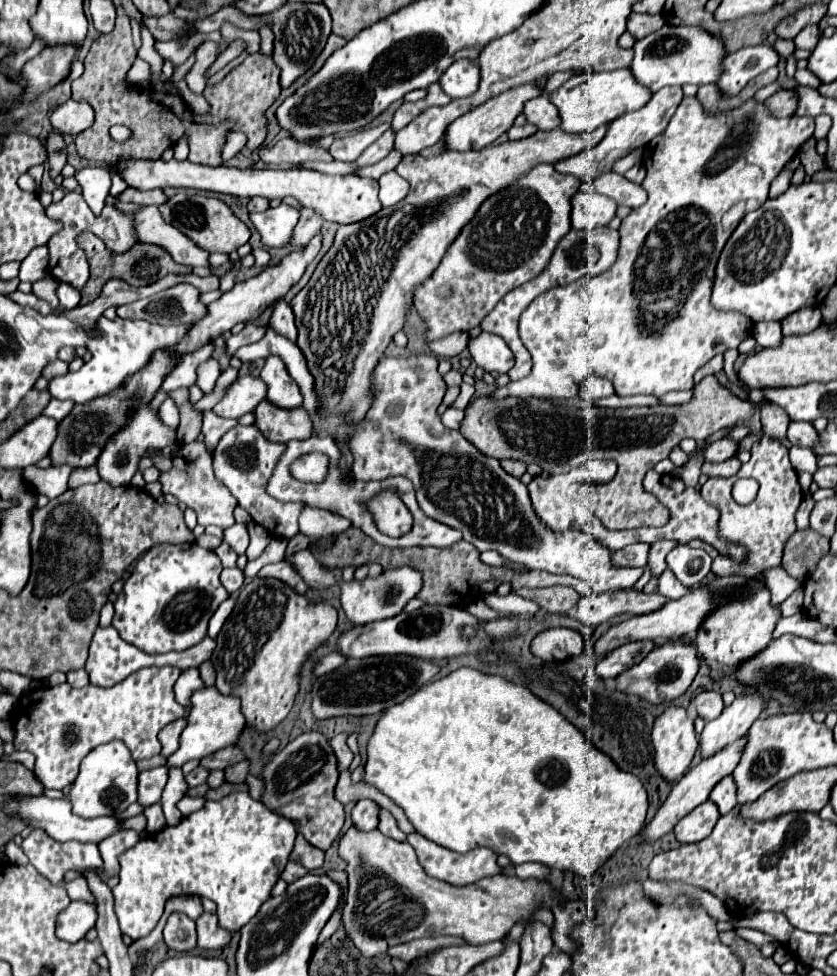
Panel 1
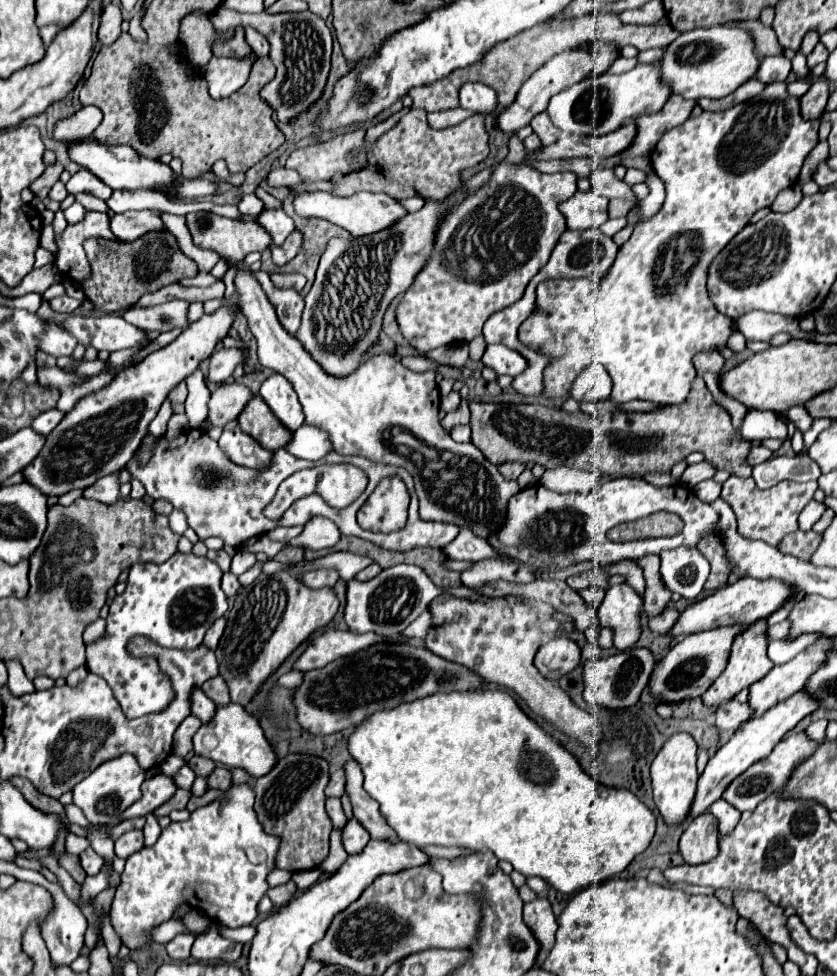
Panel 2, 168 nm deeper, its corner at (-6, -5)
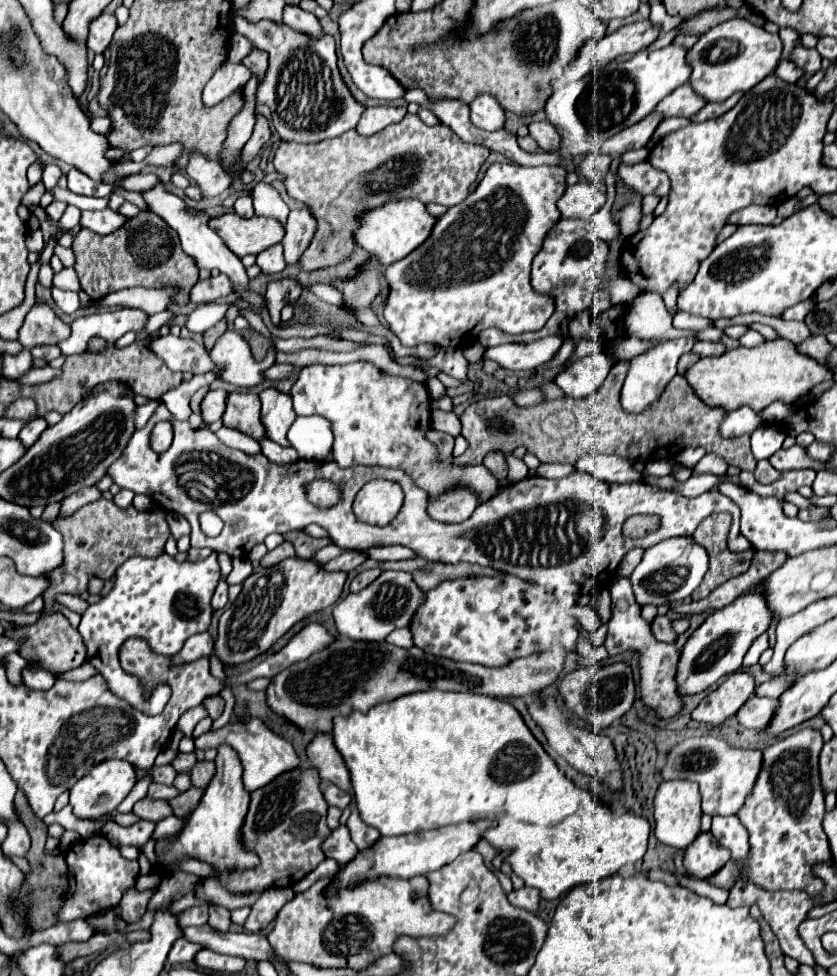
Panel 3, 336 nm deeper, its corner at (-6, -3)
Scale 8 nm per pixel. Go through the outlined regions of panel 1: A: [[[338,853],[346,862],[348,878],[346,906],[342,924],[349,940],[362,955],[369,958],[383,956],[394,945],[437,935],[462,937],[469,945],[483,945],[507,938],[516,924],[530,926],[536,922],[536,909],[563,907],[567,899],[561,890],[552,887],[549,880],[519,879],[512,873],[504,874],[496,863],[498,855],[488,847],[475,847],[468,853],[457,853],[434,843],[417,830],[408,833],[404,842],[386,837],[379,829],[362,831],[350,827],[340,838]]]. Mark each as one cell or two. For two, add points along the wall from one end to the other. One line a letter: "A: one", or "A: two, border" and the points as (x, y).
A: two, border (407, 839), (418, 862), (430, 875), (454, 885), (469, 884), (501, 872)

